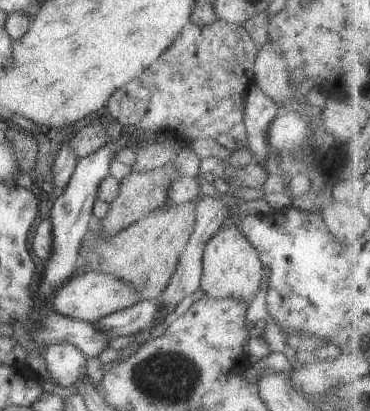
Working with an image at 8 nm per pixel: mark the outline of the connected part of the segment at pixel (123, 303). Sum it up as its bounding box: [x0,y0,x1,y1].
[52,269,139,324]

